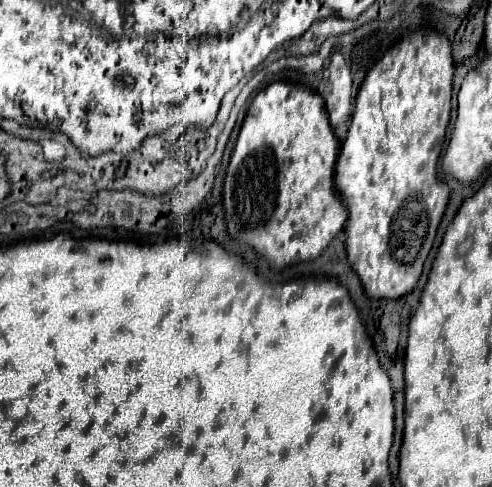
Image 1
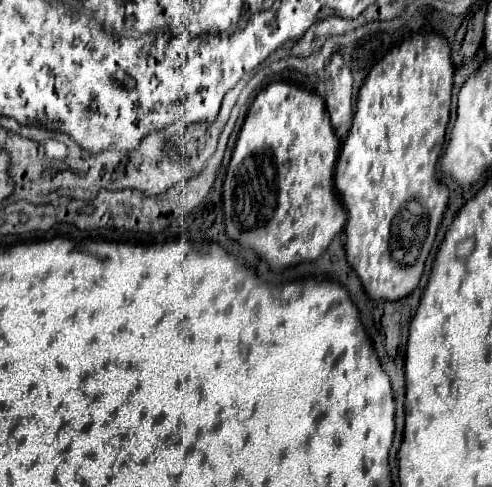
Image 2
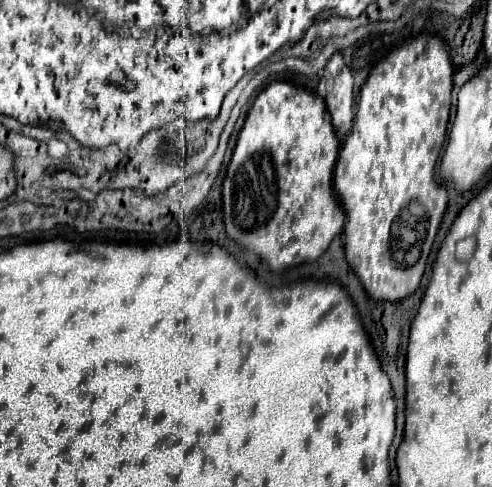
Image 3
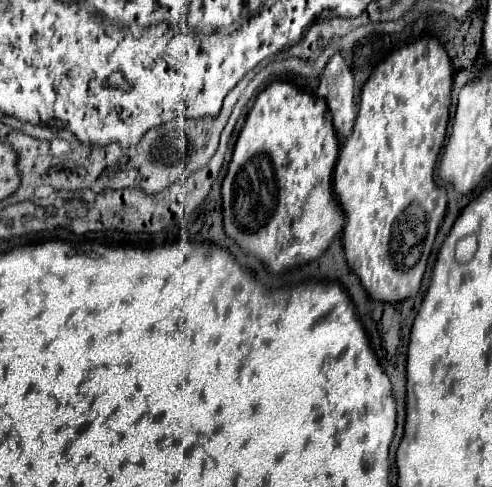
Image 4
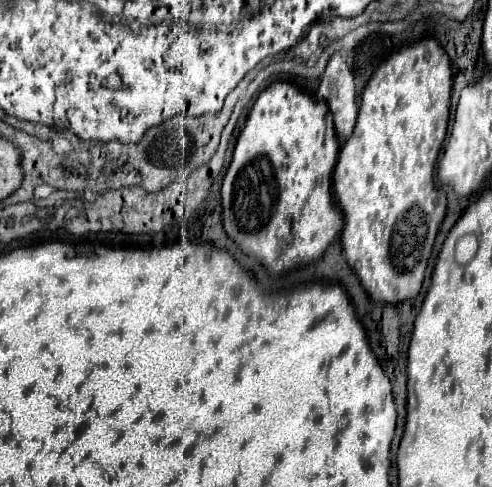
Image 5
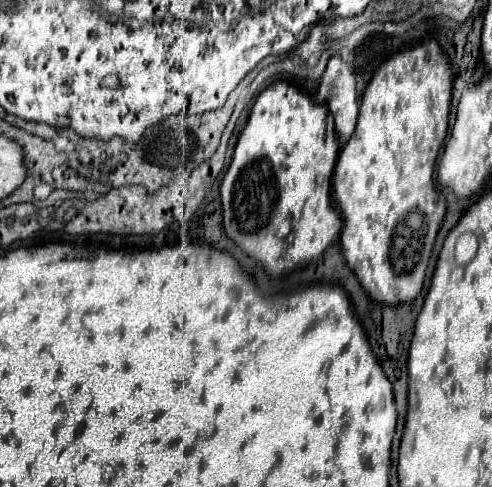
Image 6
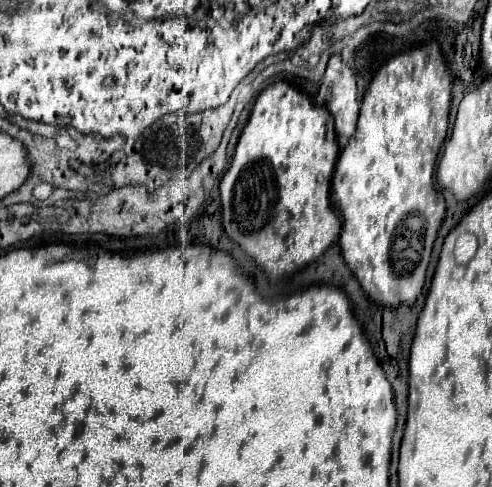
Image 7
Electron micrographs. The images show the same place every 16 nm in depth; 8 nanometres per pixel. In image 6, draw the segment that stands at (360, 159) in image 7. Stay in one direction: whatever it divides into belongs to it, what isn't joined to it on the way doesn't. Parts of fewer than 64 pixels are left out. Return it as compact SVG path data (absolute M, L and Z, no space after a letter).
M424 40L400 54L394 54L368 82L362 94L356 130L340 152L332 178L334 200L344 216L340 244L348 266L358 276L366 294L376 302L410 302L422 290L430 252L446 214L446 196L434 188L432 176L438 152L448 132L450 92L450 62L436 40Z

